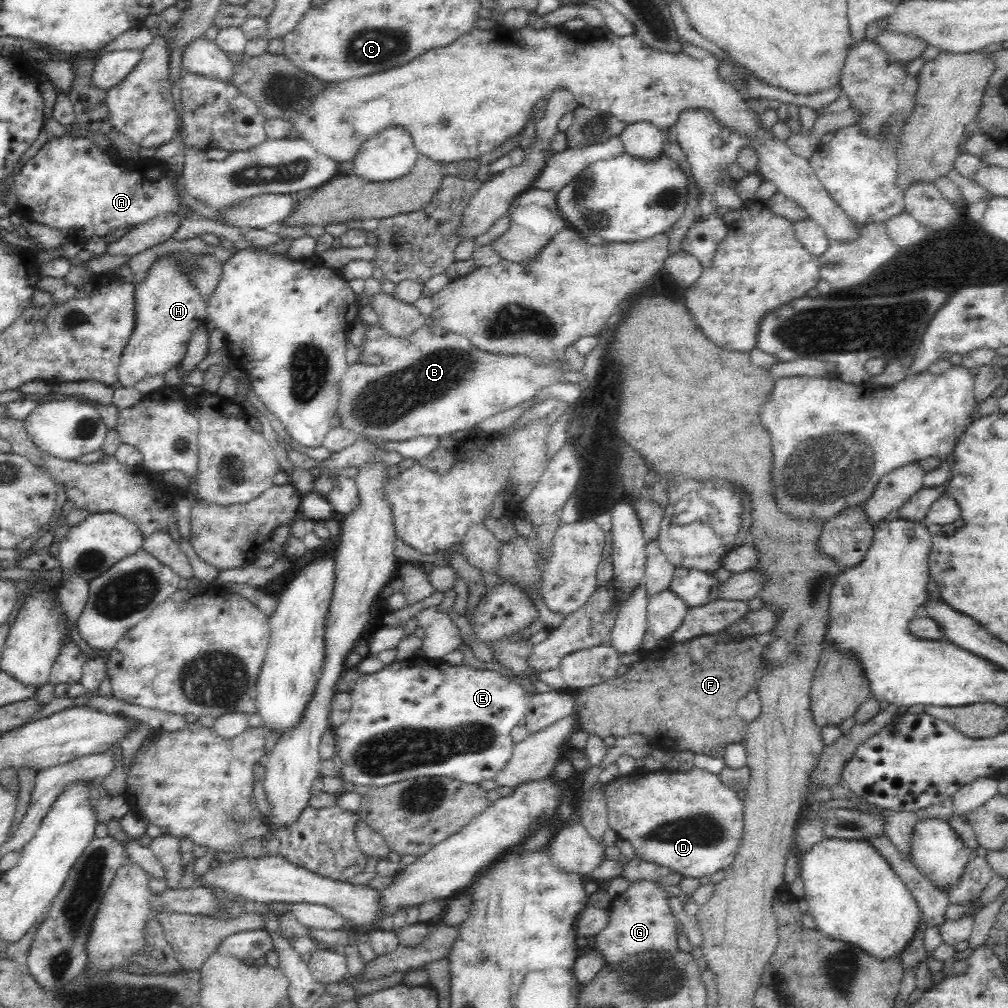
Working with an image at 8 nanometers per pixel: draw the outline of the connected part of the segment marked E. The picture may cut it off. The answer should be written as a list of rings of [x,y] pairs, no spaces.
[[[411,656],[401,661],[397,660],[389,665],[385,665],[381,670],[374,674],[363,674],[353,684],[351,697],[350,717],[346,723],[341,726],[333,727],[338,747],[338,756],[343,763],[340,770],[340,777],[345,782],[351,782],[354,785],[362,784],[374,787],[381,787],[392,784],[393,782],[402,782],[418,776],[434,776],[456,778],[466,784],[480,784],[484,780],[494,780],[506,768],[512,757],[515,741],[512,739],[511,732],[516,726],[519,726],[520,720],[525,718],[530,710],[531,697],[533,694],[526,692],[518,681],[507,676],[500,675],[496,670],[474,669],[461,663],[452,666],[450,663],[432,659],[426,656]]]

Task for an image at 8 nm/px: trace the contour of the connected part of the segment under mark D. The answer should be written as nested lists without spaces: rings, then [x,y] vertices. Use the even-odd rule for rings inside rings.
[[[694,767],[685,772],[648,771],[646,775],[635,770],[627,776],[602,783],[601,798],[608,811],[608,827],[618,838],[631,844],[635,856],[644,862],[670,867],[686,878],[702,878],[728,868],[734,860],[744,826],[744,806],[736,792],[726,788],[717,774]]]

